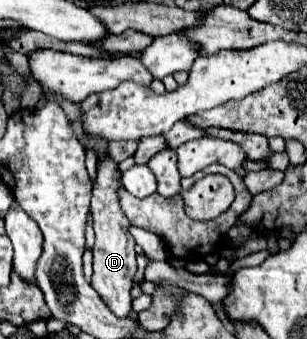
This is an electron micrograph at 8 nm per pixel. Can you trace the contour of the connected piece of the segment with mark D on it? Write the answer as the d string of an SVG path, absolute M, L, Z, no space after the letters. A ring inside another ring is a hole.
M100 158L96 166L96 178L92 186L92 228L96 232L96 244L94 244L94 276L92 276L92 286L94 290L102 296L102 300L108 304L108 308L118 316L126 318L132 310L132 298L130 298L130 288L132 288L132 278L138 270L136 266L136 252L134 252L134 238L130 236L128 228L132 226L122 212L118 204L118 190L120 190L120 172L118 164L112 162L112 158Z

